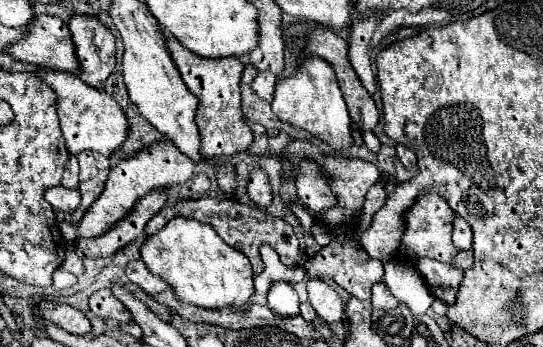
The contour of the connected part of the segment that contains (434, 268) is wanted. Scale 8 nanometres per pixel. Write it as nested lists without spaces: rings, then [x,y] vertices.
[[[472,250],[458,252],[450,264],[442,264],[442,262],[430,260],[430,258],[416,260],[416,268],[424,276],[432,294],[446,304],[454,304],[460,282],[464,278],[464,270],[470,268],[472,264],[474,264]]]

